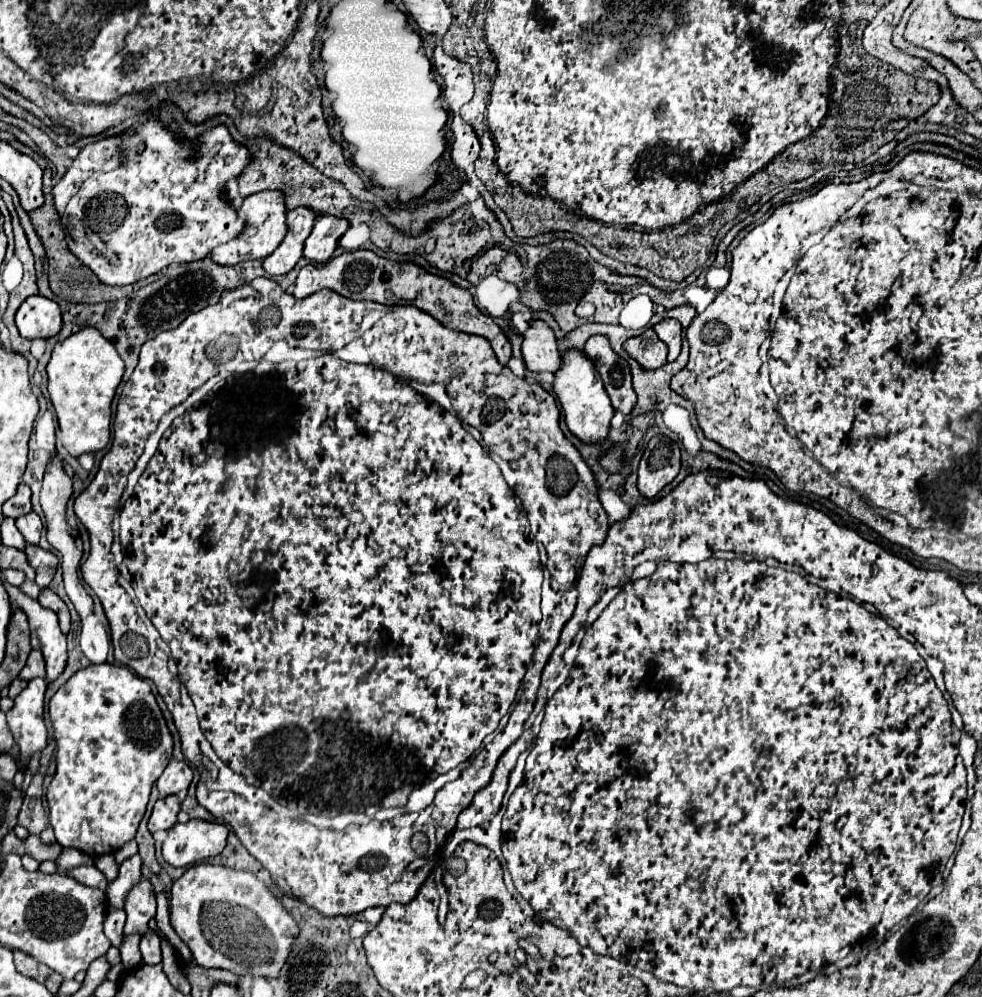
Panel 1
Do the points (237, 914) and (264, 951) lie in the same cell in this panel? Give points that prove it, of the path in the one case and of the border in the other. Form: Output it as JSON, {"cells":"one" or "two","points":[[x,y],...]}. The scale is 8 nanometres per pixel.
{"cells":"one","points":[[246,932]]}

